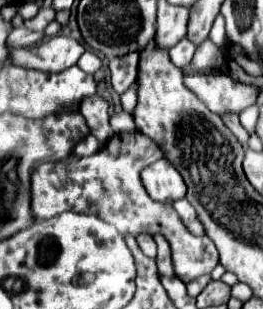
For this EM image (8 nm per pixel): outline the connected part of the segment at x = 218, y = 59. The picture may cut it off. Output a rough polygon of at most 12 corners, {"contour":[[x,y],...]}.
{"contour":[[209,39],[197,53],[189,73],[203,73],[205,69],[221,69],[225,57]]}

